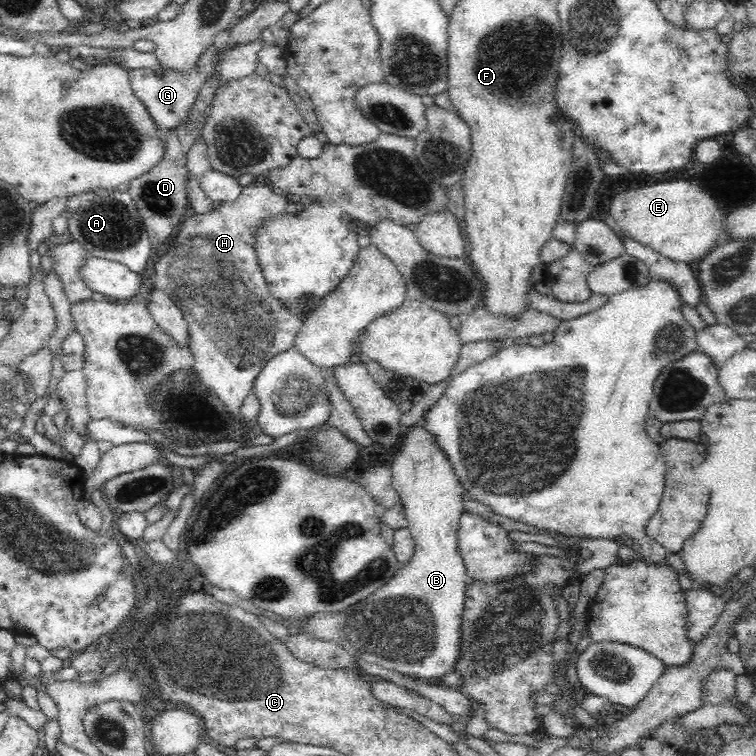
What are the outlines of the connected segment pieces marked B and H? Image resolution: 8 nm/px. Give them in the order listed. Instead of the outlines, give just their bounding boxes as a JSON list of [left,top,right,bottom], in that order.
[[296,405,469,682],[156,178,304,416]]

